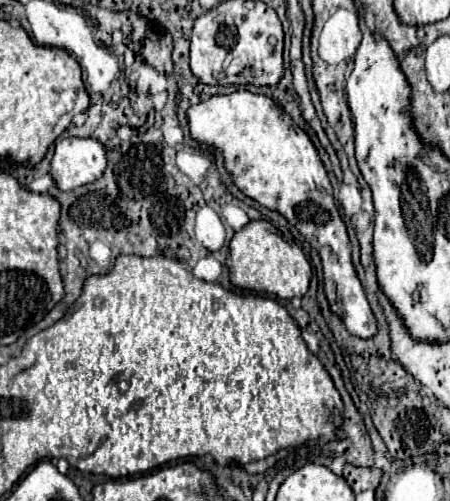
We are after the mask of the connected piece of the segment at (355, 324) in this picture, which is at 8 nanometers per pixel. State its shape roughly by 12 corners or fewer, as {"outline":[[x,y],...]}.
{"outline":[[269,96],[187,108],[233,184],[319,252],[331,312],[377,320],[309,136]]}

